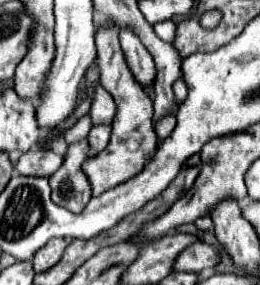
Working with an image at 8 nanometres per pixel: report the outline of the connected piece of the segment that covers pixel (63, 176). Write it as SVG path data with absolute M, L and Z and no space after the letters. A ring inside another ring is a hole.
M88 139L70 143L64 153L64 163L50 177L52 199L58 205L66 207L68 211L82 211L88 199L92 199L92 187L82 169L84 161L90 155L92 155L92 149L88 147Z

